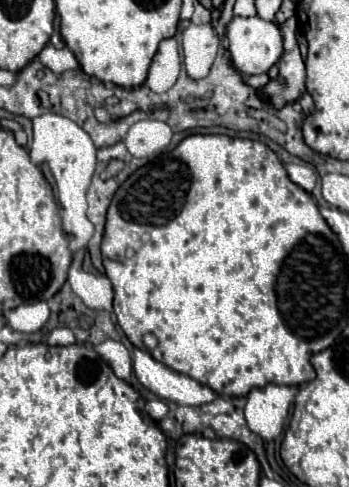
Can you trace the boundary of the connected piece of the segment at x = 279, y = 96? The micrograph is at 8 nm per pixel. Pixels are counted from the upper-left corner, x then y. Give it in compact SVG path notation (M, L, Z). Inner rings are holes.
M297 19L286 20L280 30L284 36L284 54L278 62L278 78L270 80L262 88L256 88L258 96L262 96L262 100L266 100L268 104L274 104L274 108L284 108L286 104L300 100L300 96L306 92L306 72L296 37Z

